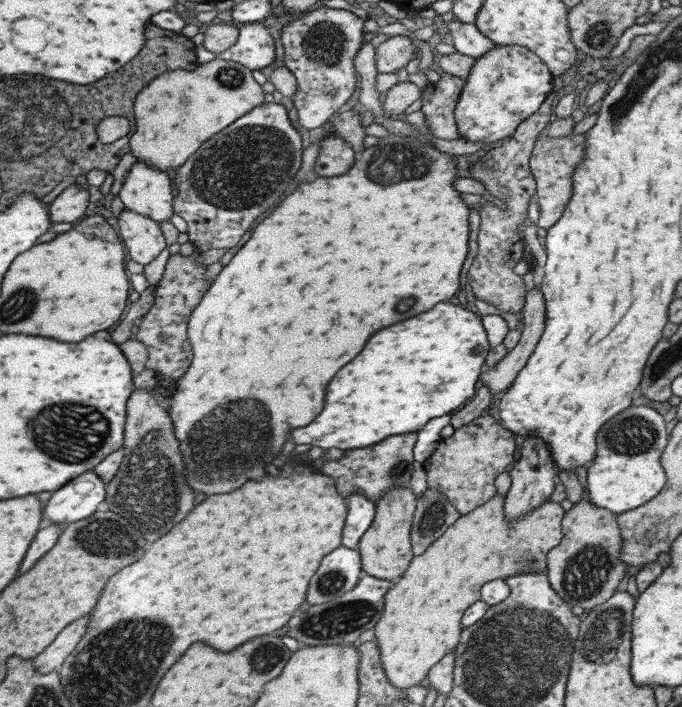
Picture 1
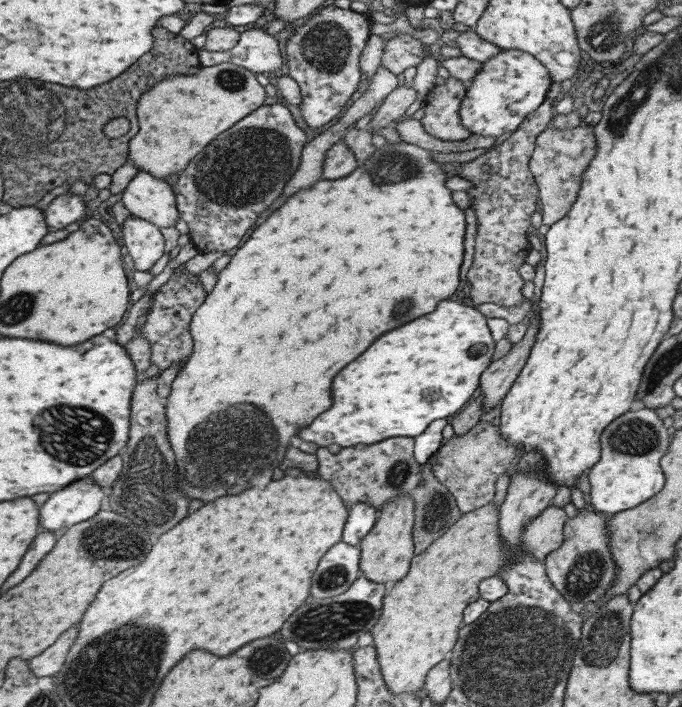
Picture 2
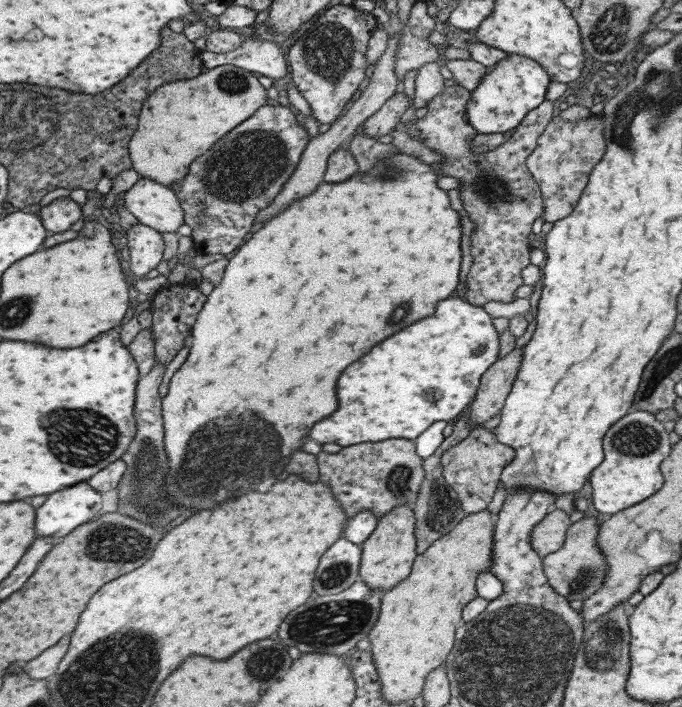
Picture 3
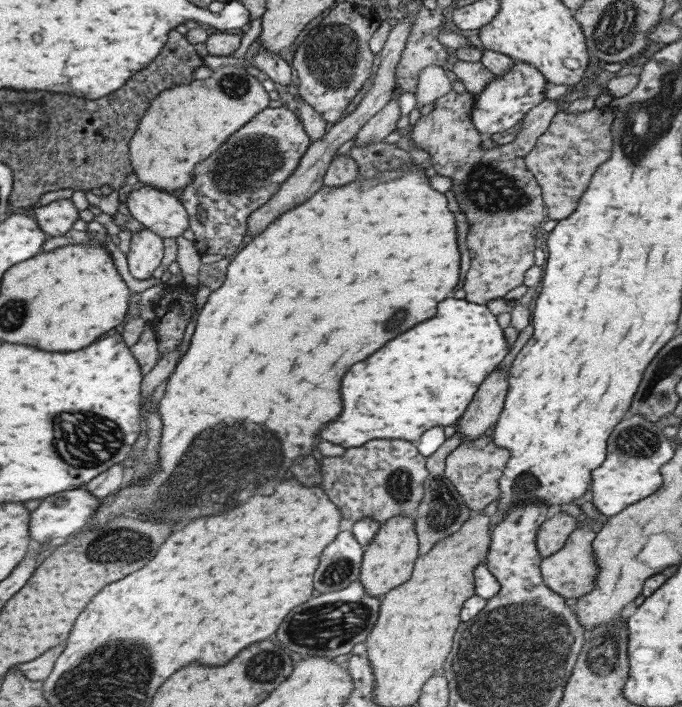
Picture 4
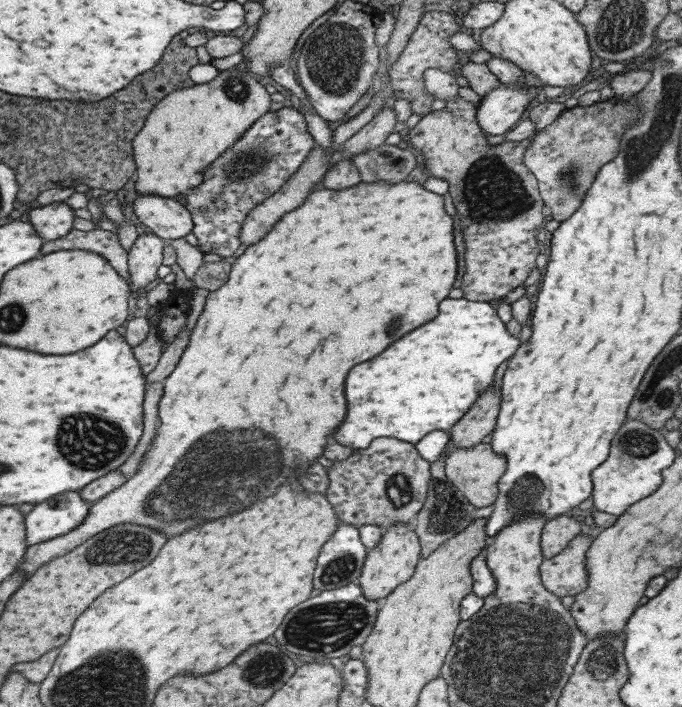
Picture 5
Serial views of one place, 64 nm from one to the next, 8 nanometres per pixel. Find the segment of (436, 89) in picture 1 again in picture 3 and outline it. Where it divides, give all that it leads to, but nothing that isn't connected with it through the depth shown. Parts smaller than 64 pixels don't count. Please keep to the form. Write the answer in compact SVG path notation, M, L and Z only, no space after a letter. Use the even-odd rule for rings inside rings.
M446 86L442 94L438 94L430 104L428 113L422 119L414 119L414 124L420 129L420 142L432 151L442 155L446 160L441 161L442 174L454 176L462 181L458 189L462 192L464 208L468 210L470 218L474 220L475 229L472 233L473 263L468 272L468 289L464 299L470 304L483 306L486 302L512 302L515 300L514 292L523 285L521 272L530 264L530 257L536 251L532 246L532 224L538 218L543 218L543 198L538 183L527 167L526 159L537 148L538 137L544 132L548 123L554 117L554 102L544 100L542 105L528 112L527 119L514 131L512 138L508 139L502 147L492 148L489 152L474 154L471 148L472 139L478 134L473 126L468 125L466 118L467 104L470 102L471 92L462 86Z

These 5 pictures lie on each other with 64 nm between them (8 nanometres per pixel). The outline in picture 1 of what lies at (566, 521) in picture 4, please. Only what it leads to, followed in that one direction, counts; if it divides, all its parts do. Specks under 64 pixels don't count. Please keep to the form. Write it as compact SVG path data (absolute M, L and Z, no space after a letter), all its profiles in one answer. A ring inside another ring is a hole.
M496 494L472 512L460 515L422 554L412 557L404 576L385 595L385 610L374 631L386 676L395 688L420 685L428 671L445 654L455 650L463 630L461 618L468 607L481 600L480 590L484 584L520 573L546 574L547 554L560 544L564 536L561 525L564 508L560 503L548 499L519 519L509 521L504 512L504 503L505 496Z

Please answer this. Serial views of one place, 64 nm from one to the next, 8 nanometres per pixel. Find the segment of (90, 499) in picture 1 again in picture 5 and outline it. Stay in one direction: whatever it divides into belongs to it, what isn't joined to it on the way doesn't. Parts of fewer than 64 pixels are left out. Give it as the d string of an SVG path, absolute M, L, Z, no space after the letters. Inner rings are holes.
M81 491L64 492L52 496L52 500L44 500L26 516L28 544L40 544L78 528L88 516L91 505L83 499Z

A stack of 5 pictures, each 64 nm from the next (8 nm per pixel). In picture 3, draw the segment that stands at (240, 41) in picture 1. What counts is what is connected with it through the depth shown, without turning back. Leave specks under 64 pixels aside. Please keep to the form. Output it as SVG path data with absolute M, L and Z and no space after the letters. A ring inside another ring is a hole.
M255 35L246 36L242 39L239 47L236 47L230 52L216 52L202 51L199 53L201 61L203 62L204 68L216 68L225 64L237 66L253 72L254 74L268 76L275 80L276 78L286 78L286 72L288 72L288 66L286 65L286 58L280 51L280 44L277 41L272 40L258 40Z

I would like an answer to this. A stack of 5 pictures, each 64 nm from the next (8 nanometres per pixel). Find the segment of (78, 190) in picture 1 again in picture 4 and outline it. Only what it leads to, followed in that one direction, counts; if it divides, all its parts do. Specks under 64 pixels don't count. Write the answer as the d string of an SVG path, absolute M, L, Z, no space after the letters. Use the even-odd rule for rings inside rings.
M65 198L36 208L33 217L48 237L55 237L72 229L79 220L79 210L70 198Z

